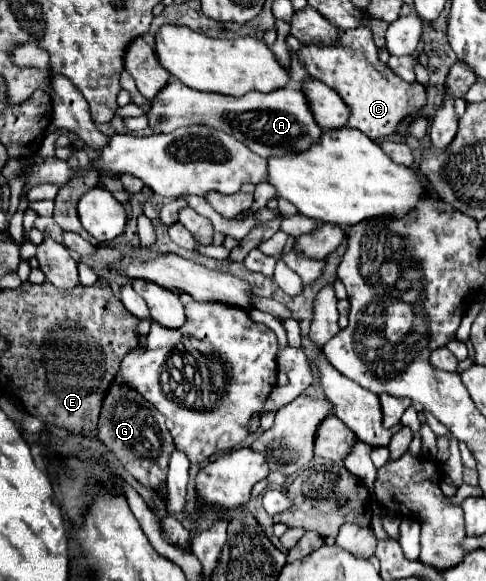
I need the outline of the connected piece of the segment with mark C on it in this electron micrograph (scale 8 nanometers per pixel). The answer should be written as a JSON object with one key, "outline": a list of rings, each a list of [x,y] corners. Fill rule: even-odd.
{"outline":[[[367,20],[355,30],[341,30],[341,40],[335,46],[303,46],[299,58],[311,78],[333,88],[351,108],[349,126],[361,130],[371,140],[395,134],[407,116],[417,116],[425,106],[427,96],[421,84],[409,84],[395,76],[377,56]]]}

